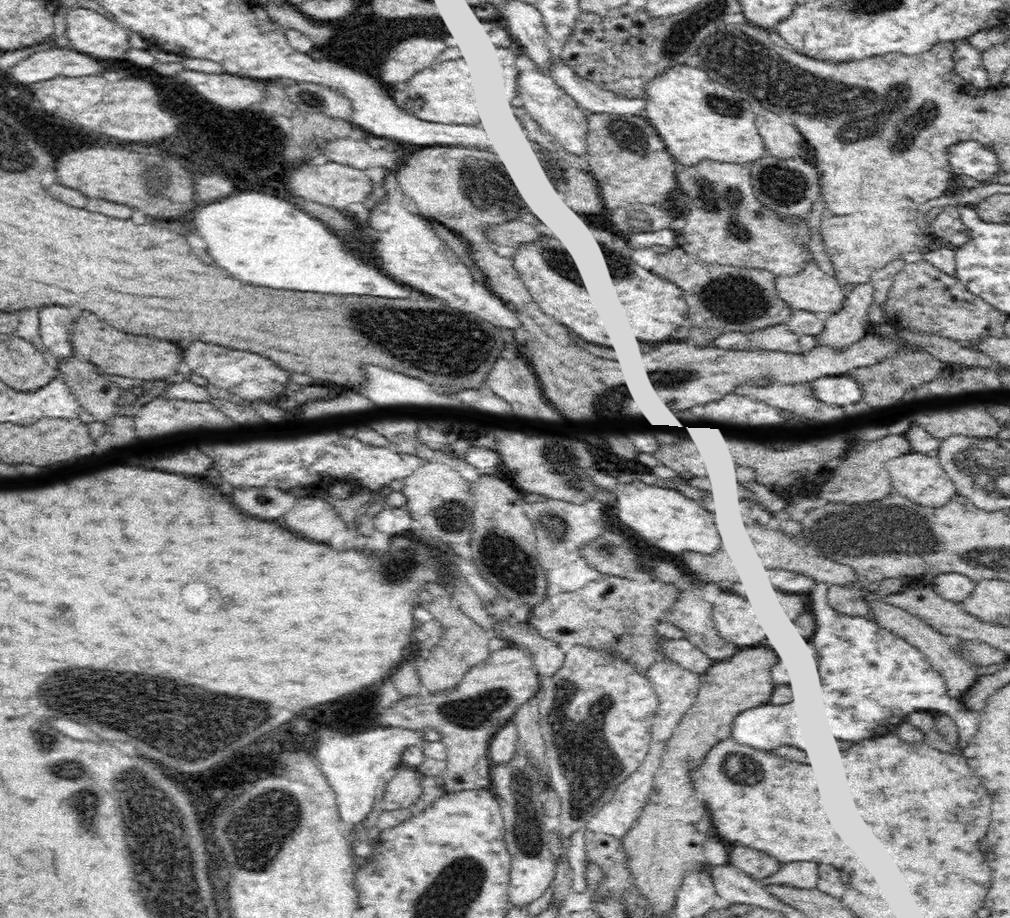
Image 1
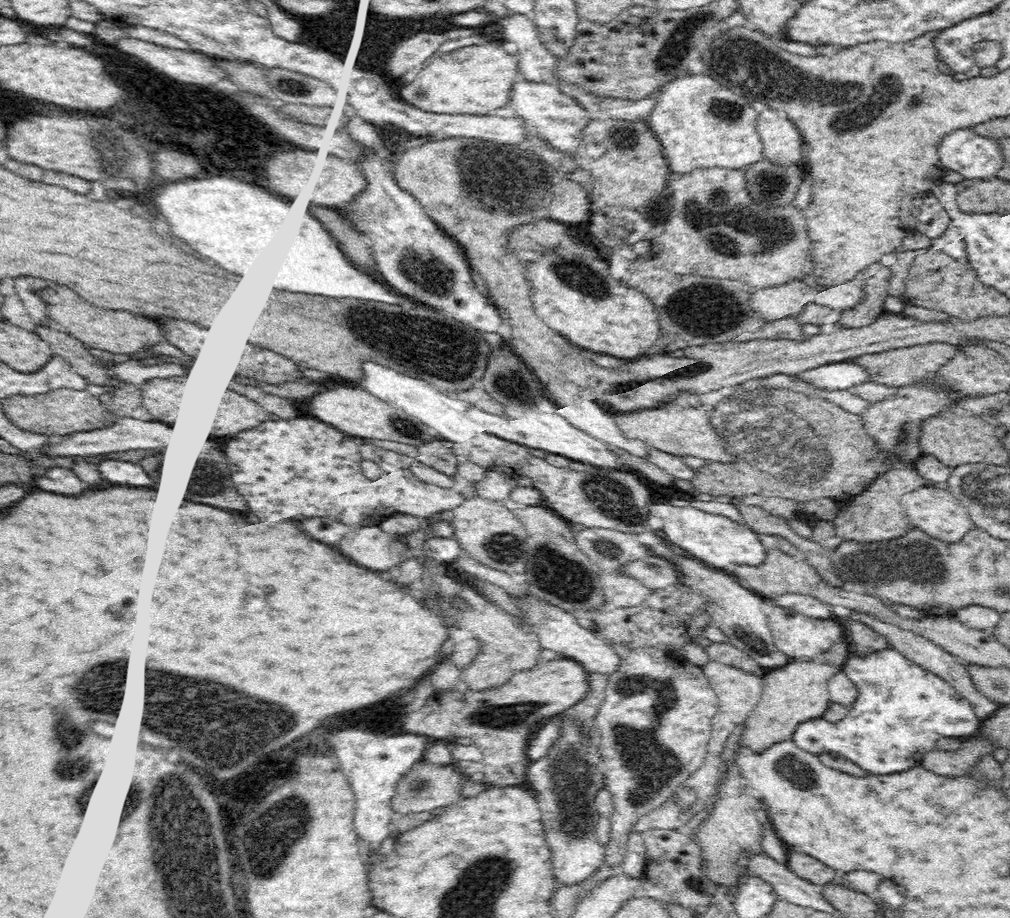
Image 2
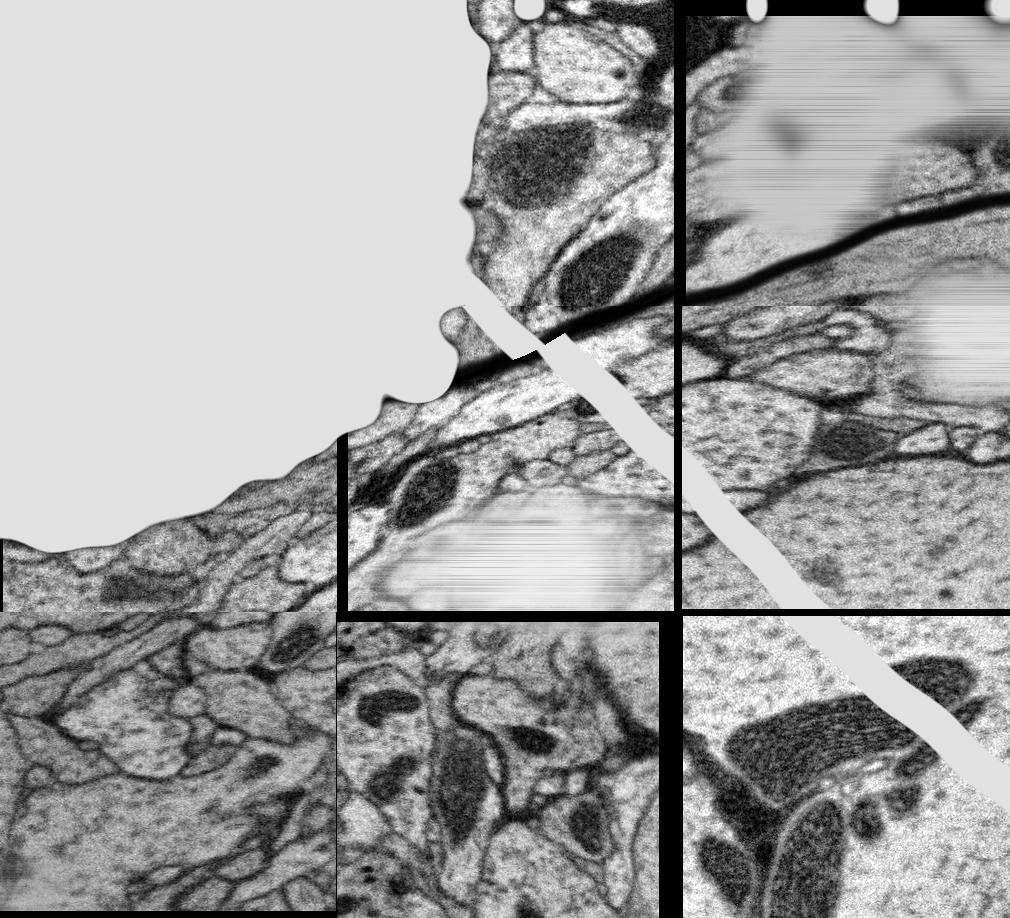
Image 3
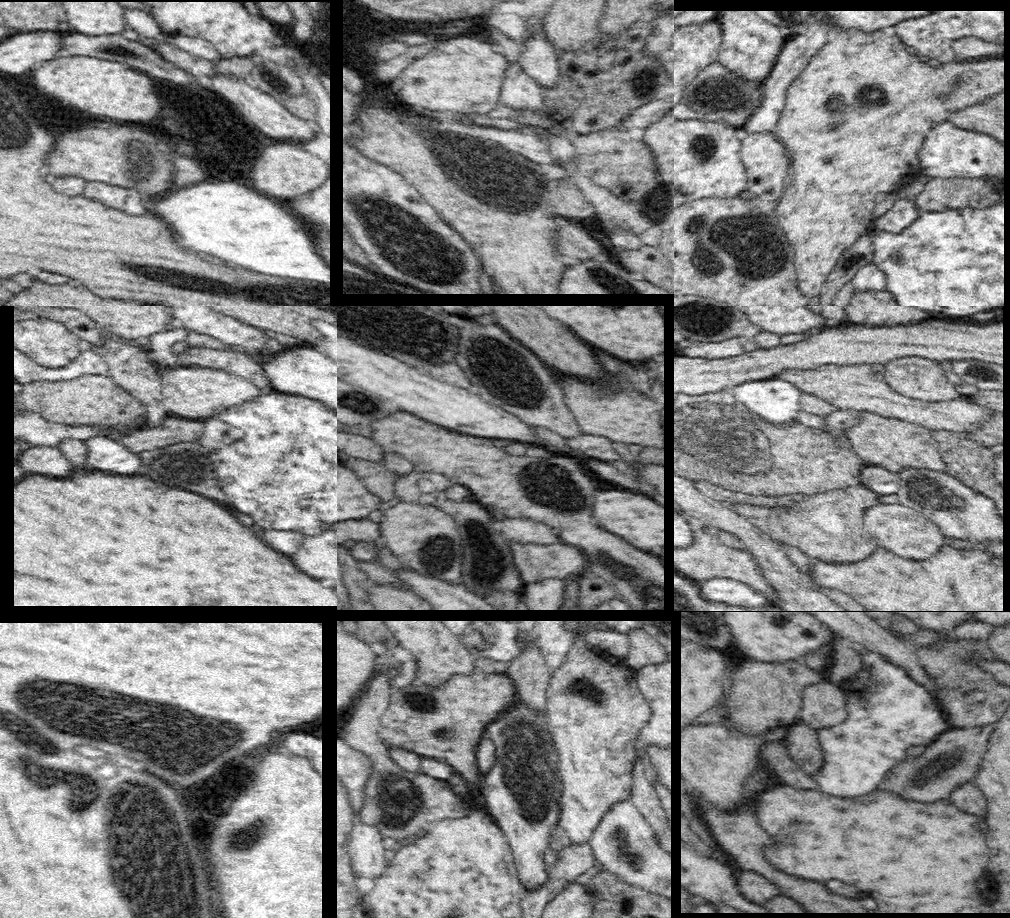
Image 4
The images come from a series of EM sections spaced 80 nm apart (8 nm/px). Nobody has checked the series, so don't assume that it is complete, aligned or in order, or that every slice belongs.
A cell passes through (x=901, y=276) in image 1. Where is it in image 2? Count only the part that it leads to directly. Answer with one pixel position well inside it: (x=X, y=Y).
(x=935, y=281)

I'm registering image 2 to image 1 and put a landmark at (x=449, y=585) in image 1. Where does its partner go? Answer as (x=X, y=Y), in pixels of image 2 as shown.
(x=504, y=605)

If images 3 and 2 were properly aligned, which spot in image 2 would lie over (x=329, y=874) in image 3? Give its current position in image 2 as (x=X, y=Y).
(x=728, y=878)

